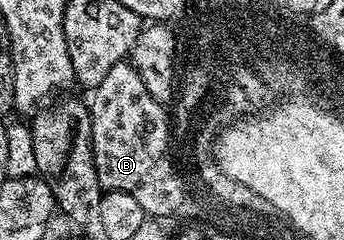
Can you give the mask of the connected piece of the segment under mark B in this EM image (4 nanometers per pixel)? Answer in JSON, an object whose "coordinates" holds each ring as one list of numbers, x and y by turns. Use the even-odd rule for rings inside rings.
{"coordinates":[[126,60,116,63,91,94,94,94,88,99,91,154,103,191,128,192,154,220,177,215,184,200,184,188,183,179,174,175,174,162,170,159,172,125,167,107,148,93]]}

